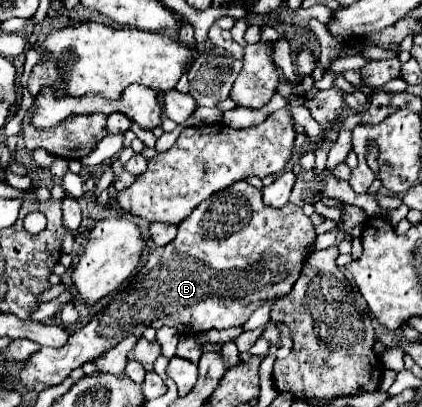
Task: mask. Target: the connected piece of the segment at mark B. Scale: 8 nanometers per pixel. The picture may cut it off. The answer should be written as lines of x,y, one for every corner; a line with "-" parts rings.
246,181
232,183
230,187
210,195
194,213
178,225
178,235
164,247
150,251
146,265
120,289
110,303
92,317
88,325
74,331
68,343
60,349
42,347
34,353
22,373
20,381
26,391
42,391
54,385
60,385
76,367
90,363
116,347
128,335
142,335
146,327
160,329
160,327
174,327
180,335
198,335
208,329
230,329
242,327
248,317
262,307
266,301
284,297
292,285
296,283
306,257
314,251
316,231
310,217
304,215
302,207
288,203
282,209
274,209
262,203
262,195
256,187
248,185

